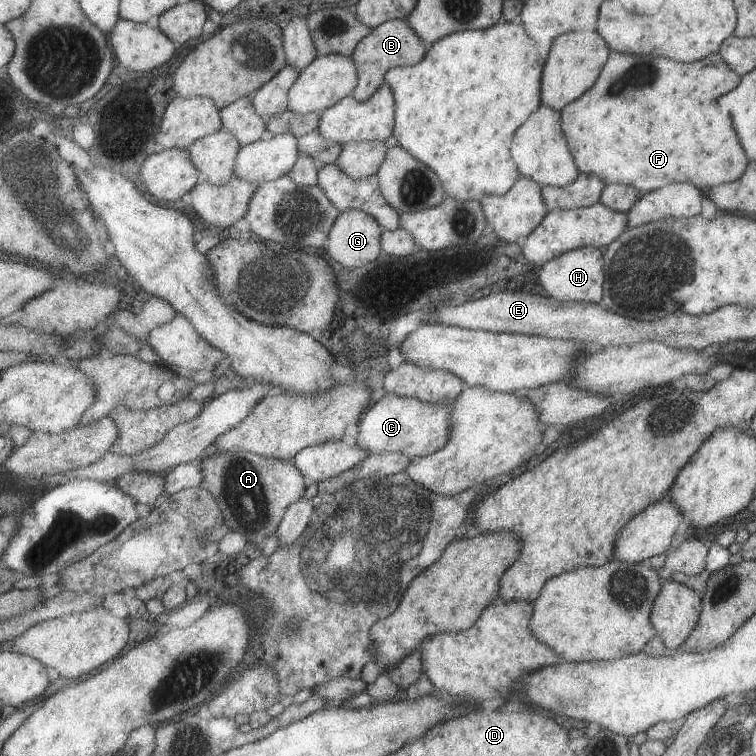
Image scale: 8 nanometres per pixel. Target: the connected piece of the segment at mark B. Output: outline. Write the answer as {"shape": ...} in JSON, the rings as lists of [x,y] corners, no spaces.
{"shape":[[[393,19],[385,22],[379,28],[373,29],[367,38],[357,45],[353,54],[353,60],[357,63],[359,84],[353,90],[353,96],[359,102],[369,102],[373,95],[386,82],[386,74],[395,67],[406,67],[419,64],[427,56],[429,44],[421,40],[420,35],[409,21]]]}

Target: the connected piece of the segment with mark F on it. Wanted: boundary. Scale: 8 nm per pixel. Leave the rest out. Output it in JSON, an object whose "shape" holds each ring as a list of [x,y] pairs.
{"shape":[[[611,51],[608,54],[609,56],[605,64],[601,67],[593,86],[590,86],[589,90],[583,92],[579,98],[576,98],[573,102],[569,102],[569,104],[566,104],[560,110],[561,132],[565,137],[569,152],[572,154],[579,173],[594,174],[605,185],[617,183],[632,186],[641,194],[657,190],[672,182],[689,183],[698,189],[710,189],[712,186],[733,182],[733,180],[737,180],[743,174],[748,163],[747,157],[743,154],[741,146],[739,146],[739,140],[735,136],[735,130],[733,130],[733,124],[731,124],[729,114],[727,112],[721,112],[719,110],[719,104],[717,104],[717,98],[719,96],[722,99],[724,94],[727,94],[729,90],[733,90],[734,86],[737,86],[737,83],[740,81],[740,76],[737,76],[723,62],[718,53],[709,54],[707,58],[701,60],[701,64],[699,64],[699,60],[697,62],[689,62],[689,66],[687,64],[677,64],[673,60],[667,60],[667,58],[657,58],[657,56],[635,56],[635,54],[619,54],[619,52]]]}

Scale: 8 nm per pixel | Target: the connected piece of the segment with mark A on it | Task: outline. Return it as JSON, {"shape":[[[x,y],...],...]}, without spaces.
{"shape":[[[249,451],[212,452],[200,463],[204,481],[217,499],[230,530],[246,534],[249,542],[257,546],[262,546],[265,539],[276,534],[287,509],[305,496],[310,482],[296,463],[267,458]]]}

